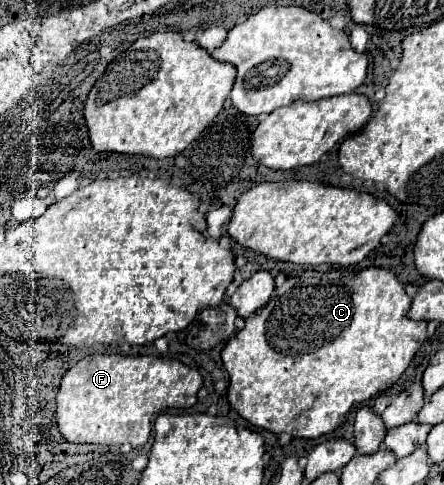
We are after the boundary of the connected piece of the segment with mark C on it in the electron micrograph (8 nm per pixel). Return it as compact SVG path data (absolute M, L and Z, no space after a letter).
M366 267L364 271L358 271L358 273L348 273L346 269L332 269L328 273L304 271L298 277L290 277L282 287L278 287L272 293L270 303L266 303L262 309L258 309L256 313L252 313L246 319L246 327L242 331L238 331L222 351L222 361L226 363L226 371L230 375L230 387L228 387L230 405L238 411L240 417L250 421L252 425L262 427L262 429L272 431L272 433L290 433L294 437L316 439L320 435L326 435L326 433L334 431L336 427L340 427L346 421L346 415L348 415L348 411L352 409L354 403L368 401L368 399L380 395L382 391L386 391L392 383L396 383L402 377L402 373L410 367L410 363L412 363L414 355L418 353L418 349L424 345L428 323L426 321L412 321L408 317L410 305L412 305L412 299L406 293L404 283L390 269Z

